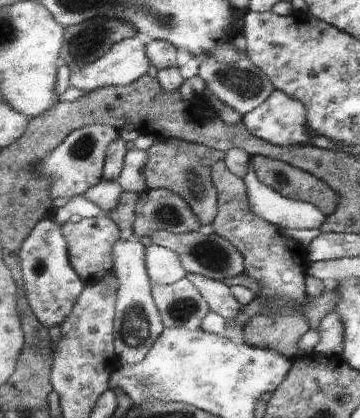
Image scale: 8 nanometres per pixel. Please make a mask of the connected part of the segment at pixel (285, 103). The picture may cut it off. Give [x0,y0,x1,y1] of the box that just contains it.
[243,90,312,145]

